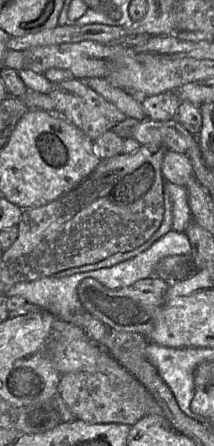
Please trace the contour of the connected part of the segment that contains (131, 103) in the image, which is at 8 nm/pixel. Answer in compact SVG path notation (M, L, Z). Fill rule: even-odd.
M87 78L82 81L127 117L134 118L140 122L148 119L142 107L141 99L111 86L105 78Z

